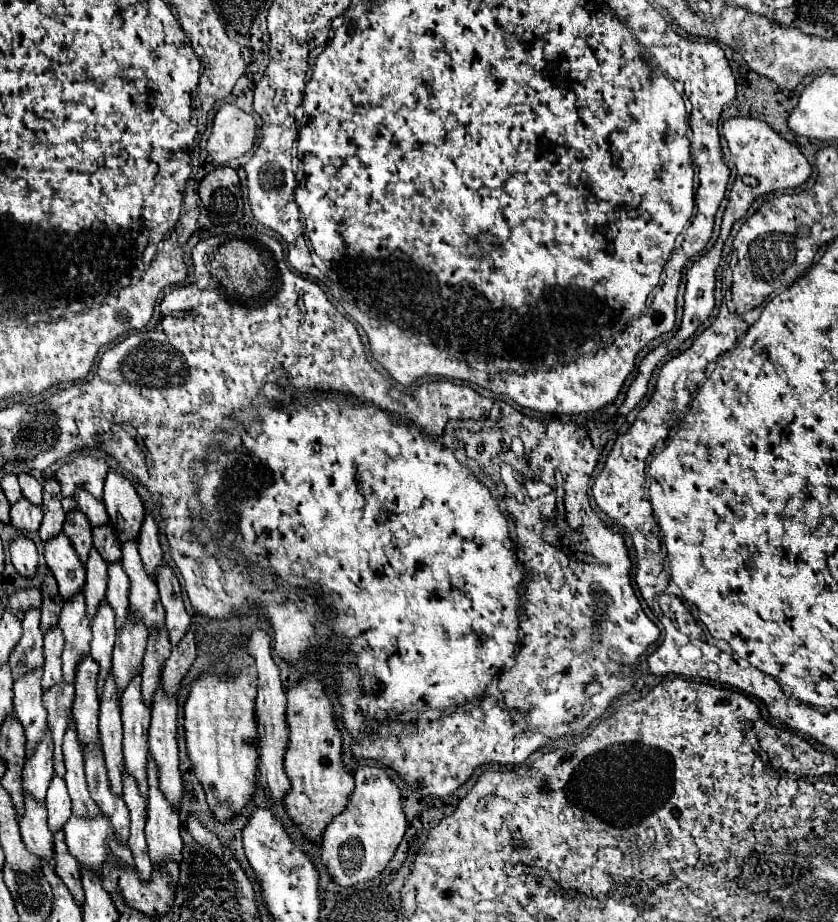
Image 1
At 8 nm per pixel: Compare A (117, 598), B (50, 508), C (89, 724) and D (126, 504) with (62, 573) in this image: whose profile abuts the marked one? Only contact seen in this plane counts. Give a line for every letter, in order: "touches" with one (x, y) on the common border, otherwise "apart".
A: apart
B: touches (53, 536)
C: apart
D: apart

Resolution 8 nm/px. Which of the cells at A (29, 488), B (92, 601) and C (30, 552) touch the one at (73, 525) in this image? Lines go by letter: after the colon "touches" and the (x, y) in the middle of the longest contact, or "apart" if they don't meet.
A: apart
B: touches (88, 554)
C: apart

